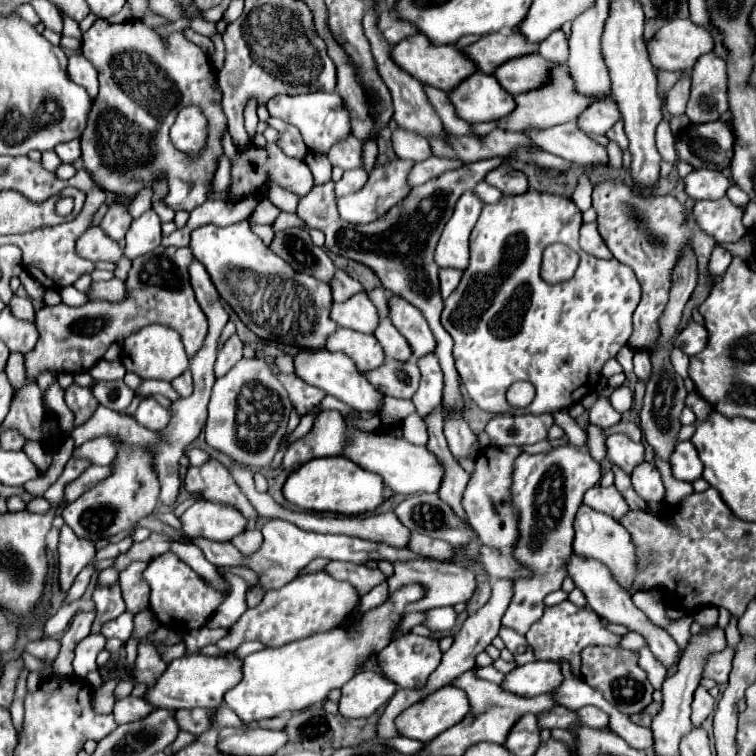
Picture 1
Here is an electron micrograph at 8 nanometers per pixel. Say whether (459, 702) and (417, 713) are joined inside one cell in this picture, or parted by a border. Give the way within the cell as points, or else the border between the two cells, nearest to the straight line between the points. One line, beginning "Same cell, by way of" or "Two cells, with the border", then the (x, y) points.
Same cell, by way of (438, 709)

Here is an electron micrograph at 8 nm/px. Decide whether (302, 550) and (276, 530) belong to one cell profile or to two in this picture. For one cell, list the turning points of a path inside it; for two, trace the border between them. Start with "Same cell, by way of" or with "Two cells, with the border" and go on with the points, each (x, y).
Same cell, by way of (286, 550)

